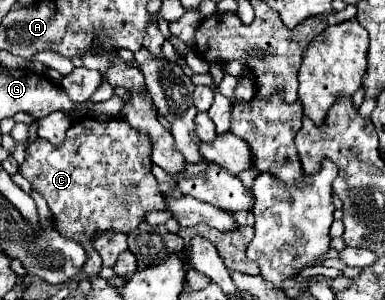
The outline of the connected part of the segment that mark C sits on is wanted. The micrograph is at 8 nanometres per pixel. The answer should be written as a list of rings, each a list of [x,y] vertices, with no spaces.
[[[83,117],[71,123],[61,145],[51,145],[41,137],[35,139],[19,171],[45,197],[53,229],[85,247],[87,261],[81,273],[97,277],[103,263],[93,249],[91,237],[105,231],[131,233],[145,219],[145,213],[165,211],[165,199],[150,165],[151,141],[147,133],[125,125],[121,119],[97,121],[95,117]]]

